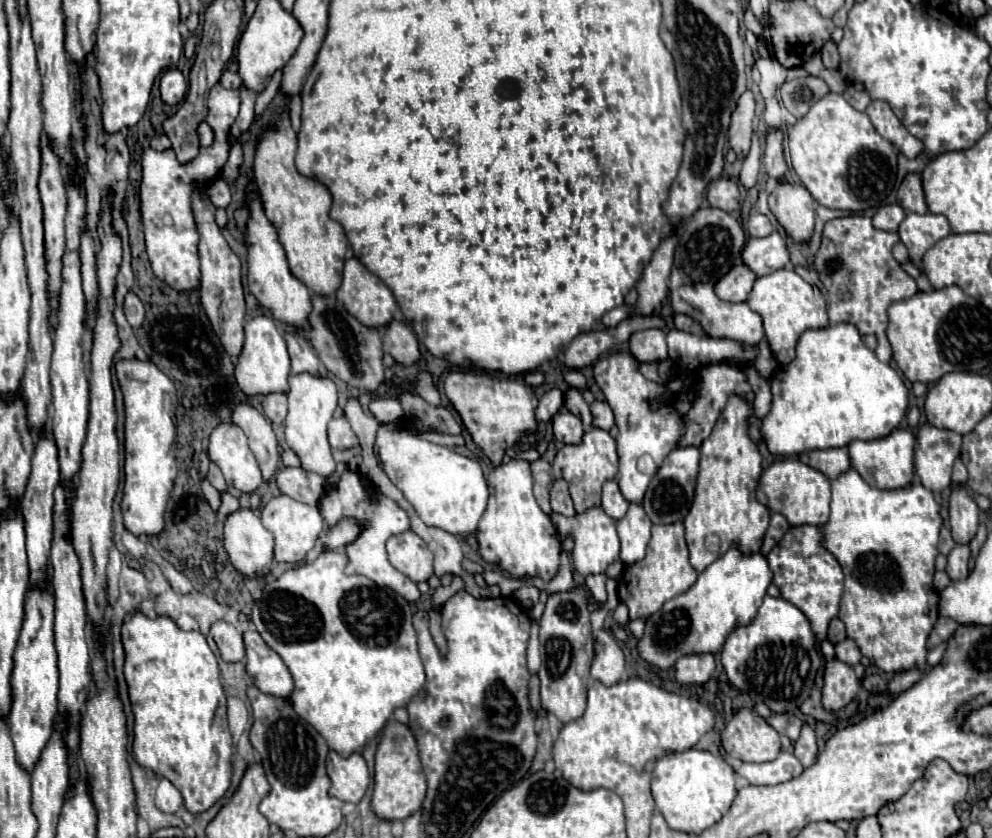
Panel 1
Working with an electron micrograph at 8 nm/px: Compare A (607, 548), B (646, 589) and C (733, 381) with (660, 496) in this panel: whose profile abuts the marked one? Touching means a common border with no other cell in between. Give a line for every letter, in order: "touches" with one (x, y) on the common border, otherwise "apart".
A: apart
B: touches (667, 523)
C: touches (690, 445)

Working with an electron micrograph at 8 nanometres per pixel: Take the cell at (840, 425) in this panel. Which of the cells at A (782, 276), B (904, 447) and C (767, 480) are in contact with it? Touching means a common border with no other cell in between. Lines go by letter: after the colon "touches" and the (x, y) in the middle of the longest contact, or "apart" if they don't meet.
A: touches (795, 347)
B: touches (872, 439)
C: touches (788, 456)

